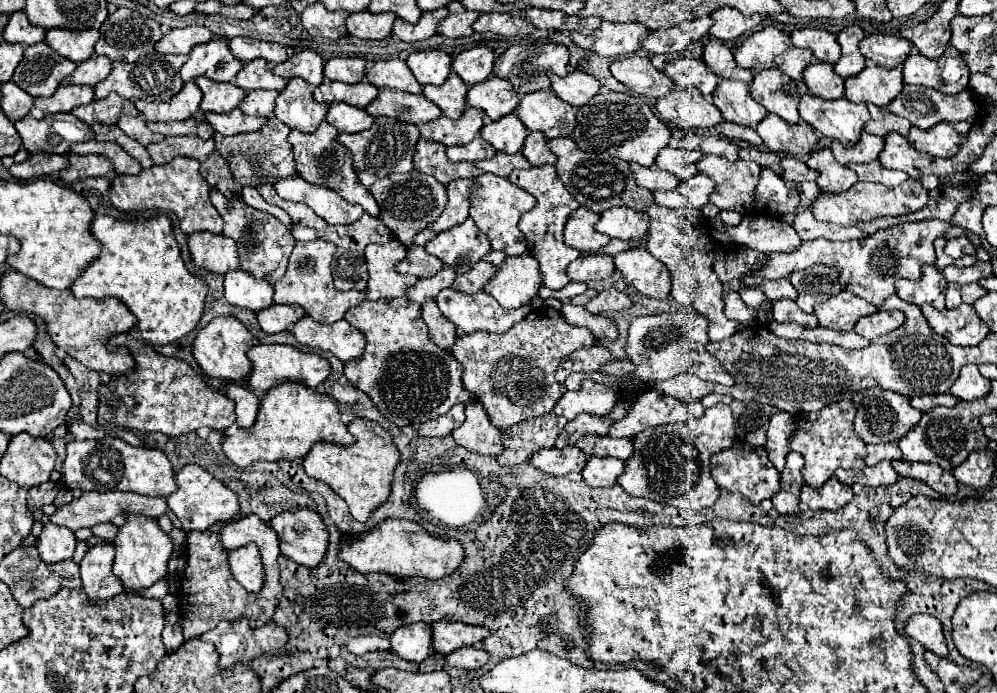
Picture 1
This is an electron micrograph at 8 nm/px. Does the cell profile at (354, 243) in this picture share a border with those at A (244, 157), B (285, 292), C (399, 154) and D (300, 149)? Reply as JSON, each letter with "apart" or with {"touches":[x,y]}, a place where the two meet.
{"A":{"touches":[265,183]},"B":{"touches":[331,268]},"C":"apart","D":{"touches":[371,214]}}

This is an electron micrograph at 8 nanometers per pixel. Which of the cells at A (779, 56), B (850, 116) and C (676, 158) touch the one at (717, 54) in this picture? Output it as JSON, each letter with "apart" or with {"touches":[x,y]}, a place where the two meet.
{"A":{"touches":[741,66]},"B":"apart","C":"apart"}

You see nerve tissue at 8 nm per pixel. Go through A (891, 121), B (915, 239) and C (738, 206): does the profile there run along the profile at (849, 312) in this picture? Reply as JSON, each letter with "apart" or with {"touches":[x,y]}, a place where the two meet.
{"A":"apart","B":{"touches":[860,297]},"C":"apart"}

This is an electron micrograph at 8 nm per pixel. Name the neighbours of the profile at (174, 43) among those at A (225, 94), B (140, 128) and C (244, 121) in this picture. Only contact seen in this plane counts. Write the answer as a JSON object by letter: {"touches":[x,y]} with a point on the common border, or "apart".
{"A":"apart","B":"apart","C":"apart"}

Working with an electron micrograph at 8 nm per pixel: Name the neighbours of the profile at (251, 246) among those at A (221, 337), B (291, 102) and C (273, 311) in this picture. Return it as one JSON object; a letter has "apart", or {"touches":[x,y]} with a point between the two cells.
{"A":"apart","B":"apart","C":"apart"}

